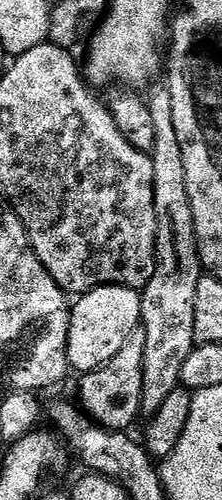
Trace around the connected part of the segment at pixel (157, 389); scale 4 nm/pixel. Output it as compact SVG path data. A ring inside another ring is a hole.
M155 85L149 91L150 98L145 99L148 112L152 112L152 128L156 128L156 144L152 151L154 160L154 195L156 196L156 212L158 213L158 263L156 264L156 272L152 276L152 280L148 280L148 284L140 291L142 296L142 321L140 329L144 332L146 339L144 340L144 382L142 384L142 409L141 413L146 416L152 416L156 412L160 412L160 404L164 404L164 400L172 391L182 386L182 373L184 372L184 360L188 360L188 356L195 348L194 329L192 323L196 320L196 284L200 284L200 280L204 276L202 261L198 255L198 241L196 240L196 228L192 218L192 200L188 200L188 176L184 174L184 156L180 148L180 140L176 136L176 124L172 120L172 96L169 89L165 85Z

